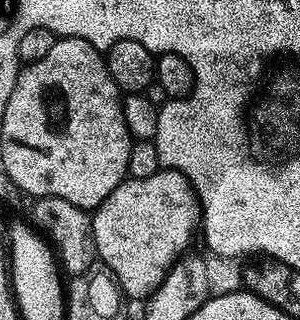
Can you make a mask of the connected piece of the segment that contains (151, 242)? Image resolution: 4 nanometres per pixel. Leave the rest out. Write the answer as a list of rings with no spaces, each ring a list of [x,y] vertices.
[[[160,168],[153,176],[143,179],[126,177],[115,188],[115,192],[111,192],[111,196],[107,196],[107,200],[103,200],[92,211],[91,217],[98,259],[117,278],[122,294],[130,299],[145,300],[159,288],[160,282],[167,276],[178,257],[190,249],[189,241],[193,238],[193,229],[196,231],[201,221],[201,204],[187,176],[177,170]]]

